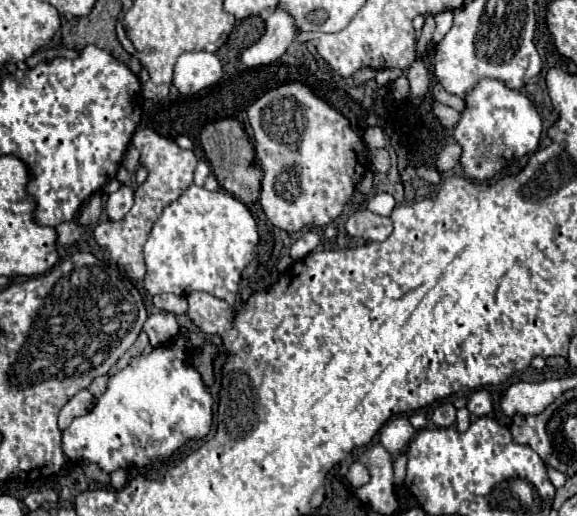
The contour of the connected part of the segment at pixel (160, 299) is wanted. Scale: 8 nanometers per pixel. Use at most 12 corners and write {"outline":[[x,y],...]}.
{"outline":[[162,294],[152,298],[154,306],[170,314],[184,314],[184,296]]}

